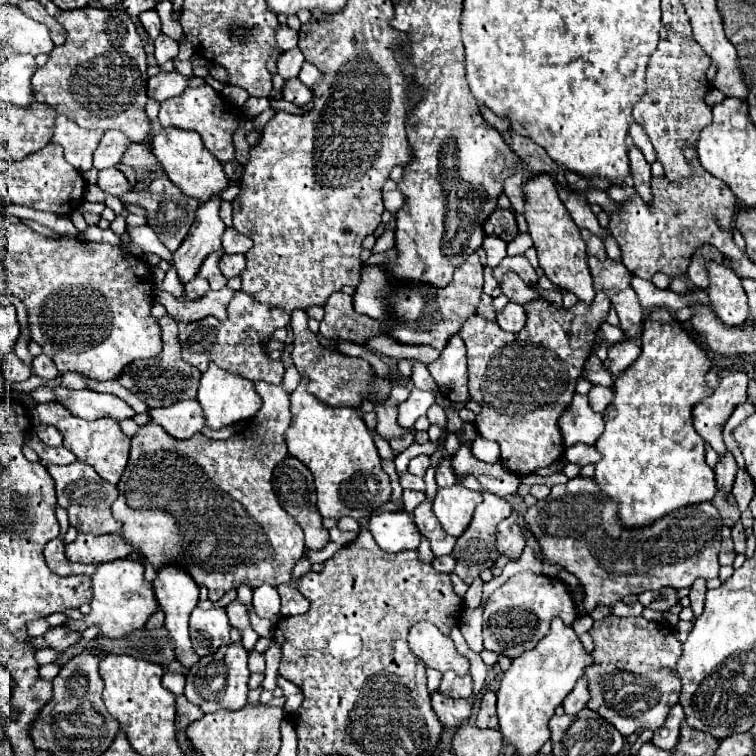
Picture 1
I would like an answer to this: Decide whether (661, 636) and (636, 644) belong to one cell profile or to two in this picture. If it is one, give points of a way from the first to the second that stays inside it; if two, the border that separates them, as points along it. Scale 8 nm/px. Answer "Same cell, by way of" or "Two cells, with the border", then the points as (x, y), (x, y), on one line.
Same cell, by way of (650, 642)

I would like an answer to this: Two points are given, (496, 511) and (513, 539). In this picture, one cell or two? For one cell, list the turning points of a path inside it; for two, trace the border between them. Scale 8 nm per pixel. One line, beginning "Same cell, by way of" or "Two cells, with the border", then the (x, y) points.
Two cells, with the border (499, 556), (498, 550), (496, 549), (497, 526), (498, 523), (500, 523), (500, 521), (507, 519), (513, 513), (513, 510)

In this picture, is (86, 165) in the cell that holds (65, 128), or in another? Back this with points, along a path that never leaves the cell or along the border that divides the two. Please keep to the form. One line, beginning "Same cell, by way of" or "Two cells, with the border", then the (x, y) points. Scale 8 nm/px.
Same cell, by way of (85, 156)

